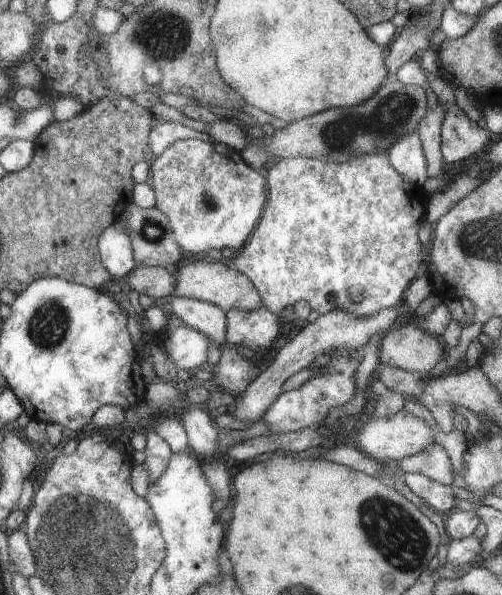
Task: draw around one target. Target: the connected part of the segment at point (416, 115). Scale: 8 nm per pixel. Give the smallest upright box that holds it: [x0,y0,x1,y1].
[240,79,427,170]

